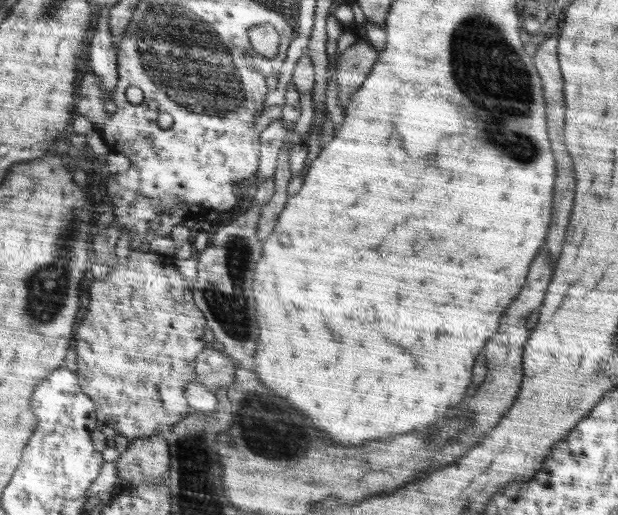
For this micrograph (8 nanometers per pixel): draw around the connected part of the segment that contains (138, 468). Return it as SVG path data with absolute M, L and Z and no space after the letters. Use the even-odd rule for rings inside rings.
M161 434L133 439L116 461L121 483L139 485L162 483L161 475L170 469L168 443Z

